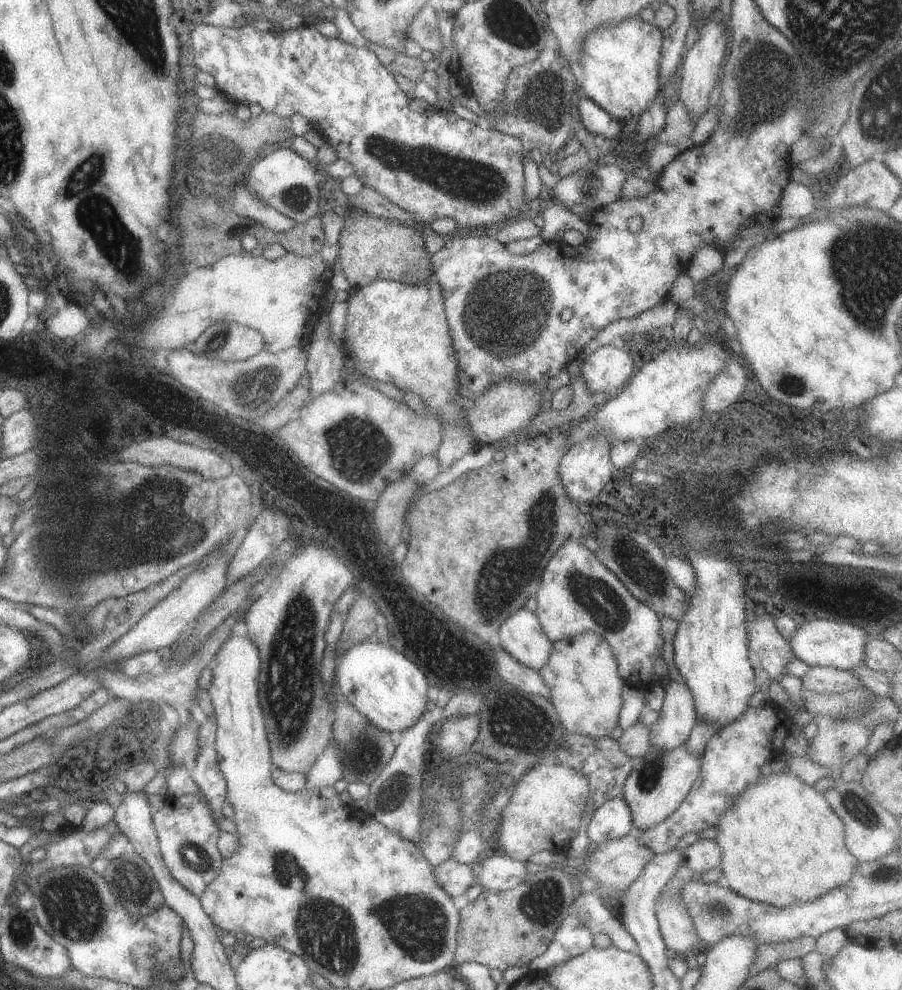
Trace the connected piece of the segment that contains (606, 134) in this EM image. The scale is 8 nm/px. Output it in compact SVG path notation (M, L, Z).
M577 98L577 110L581 118L581 124L592 135L602 136L608 142L617 138L621 132L620 122L612 118L589 99Z

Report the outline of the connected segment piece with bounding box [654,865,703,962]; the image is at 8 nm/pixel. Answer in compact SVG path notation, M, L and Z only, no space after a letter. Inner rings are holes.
M685 865L664 884L655 902L654 915L666 950L681 954L695 962L703 950L686 908L680 901L680 888L691 879L693 872Z

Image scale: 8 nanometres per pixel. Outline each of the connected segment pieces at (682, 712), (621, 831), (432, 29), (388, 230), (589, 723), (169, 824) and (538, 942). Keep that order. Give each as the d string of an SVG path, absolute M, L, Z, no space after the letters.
M669 680L663 688L661 710L649 726L650 743L659 752L672 751L683 745L696 721L693 701L684 683Z
M622 795L606 800L593 812L586 834L591 846L622 837L630 831L631 821L627 803Z
M426 3L409 22L405 36L408 41L413 41L422 50L428 50L431 53L439 53L443 50L438 28L437 14L434 8Z
M353 212L343 220L343 228L337 240L338 254L332 271L341 270L351 290L367 286L375 280L417 284L433 274L430 254L425 250L424 241L421 232L401 222Z
M582 632L553 642L549 658L541 666L538 676L549 688L547 702L565 733L593 738L609 736L617 724L624 680L618 676L615 659L603 639L596 634Z
M183 794L176 798L163 796L163 806L150 815L151 826L157 840L159 858L165 864L169 876L192 896L207 888L219 872L222 858L217 851L215 842L220 830L213 823L209 808L195 794Z
M545 868L535 874L528 873L514 888L495 892L481 892L473 902L459 907L456 944L453 954L453 966L467 962L475 962L487 969L504 971L509 967L528 965L537 956L545 952L553 932L559 928L561 921L567 916L567 908L573 901L575 894L574 880L567 878L561 868Z

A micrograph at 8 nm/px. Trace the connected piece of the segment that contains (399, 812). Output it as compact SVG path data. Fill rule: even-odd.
M427 700L427 706L421 718L413 726L405 728L395 736L396 746L391 759L368 786L368 792L365 795L367 801L365 812L370 818L385 826L387 830L395 832L397 836L415 844L419 836L417 826L419 826L419 808L421 808L421 780L425 770L426 737L429 735L431 726L440 719L441 714L442 709L435 706L435 702Z

